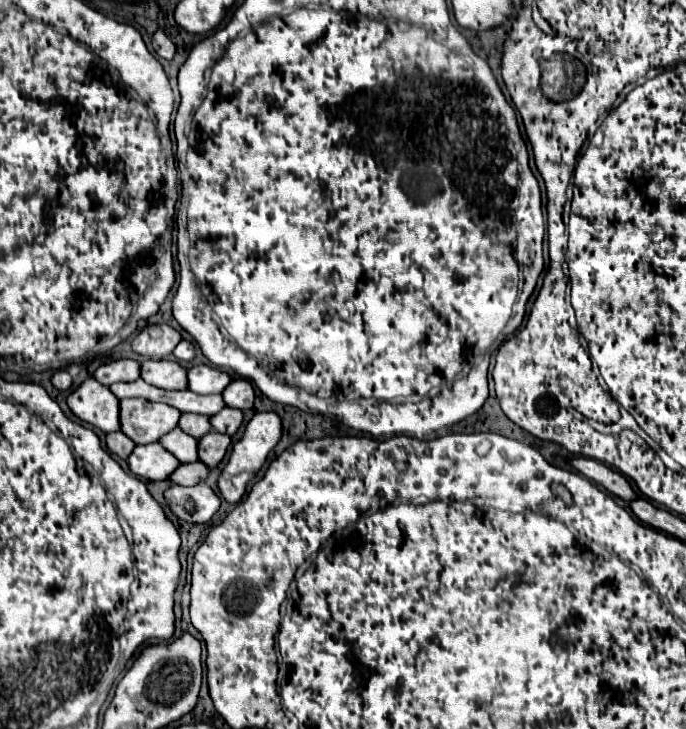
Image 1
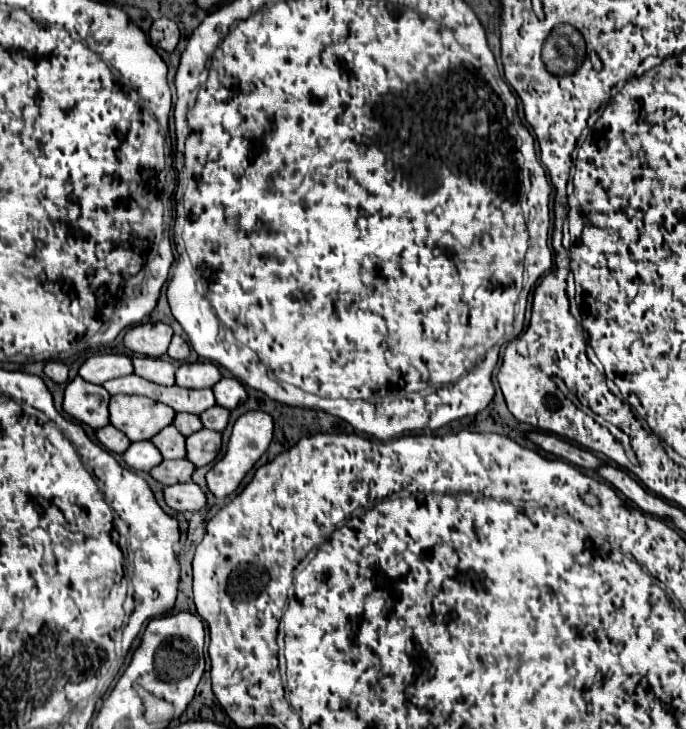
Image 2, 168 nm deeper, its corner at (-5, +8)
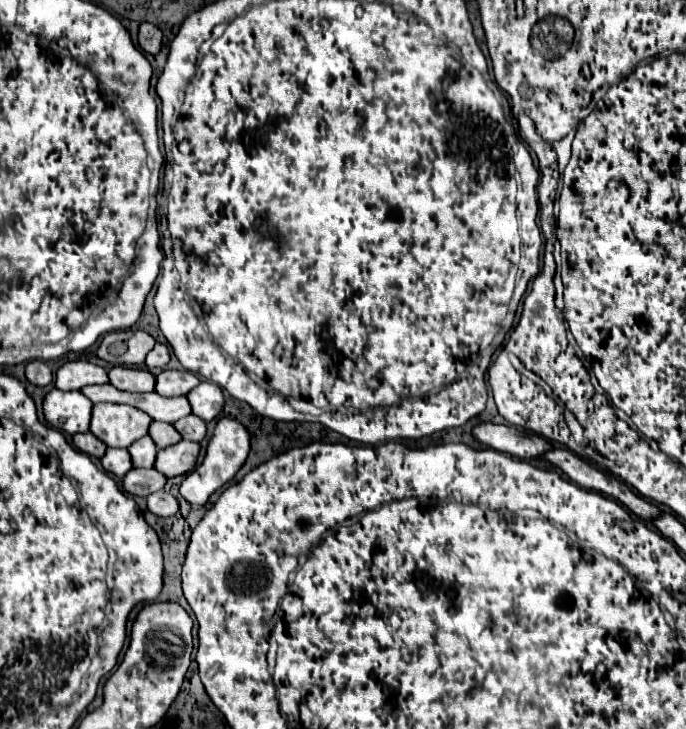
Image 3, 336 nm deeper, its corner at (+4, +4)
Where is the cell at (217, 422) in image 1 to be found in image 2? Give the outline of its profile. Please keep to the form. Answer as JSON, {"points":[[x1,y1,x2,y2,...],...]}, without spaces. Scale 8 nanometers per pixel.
{"points":[[212,406,204,414,200,414,202,426,210,428,210,430,216,430,216,432,222,432,226,428,228,418,230,418,230,412,226,408,220,408,220,406]]}

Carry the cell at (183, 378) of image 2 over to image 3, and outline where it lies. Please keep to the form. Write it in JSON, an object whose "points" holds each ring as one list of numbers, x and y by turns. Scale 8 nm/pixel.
{"points":[[163,370,157,376,155,392,163,396,185,396,189,394,201,380,187,370]]}

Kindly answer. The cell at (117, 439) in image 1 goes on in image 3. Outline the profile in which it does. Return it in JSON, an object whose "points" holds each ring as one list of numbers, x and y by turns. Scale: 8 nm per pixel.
{"points":[[91,432,75,434,75,436,73,436,73,446,75,446,77,450,89,454,89,456,95,456,95,458,103,458,103,454,105,454,105,450,107,450,107,446,105,446,99,438,95,438,95,434,91,434]]}

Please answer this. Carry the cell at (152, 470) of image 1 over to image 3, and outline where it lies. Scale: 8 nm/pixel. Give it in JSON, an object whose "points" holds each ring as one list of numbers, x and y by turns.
{"points":[[107,448,101,464,109,474,113,474,117,478,123,478,133,468,129,450,117,450,117,448]]}

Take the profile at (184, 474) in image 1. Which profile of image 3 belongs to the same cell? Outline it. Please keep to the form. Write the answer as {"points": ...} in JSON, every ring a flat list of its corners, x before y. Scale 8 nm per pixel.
{"points":[[133,468,133,470,129,470,125,474,123,488,125,488,125,492,129,492,133,496,147,498,153,492,163,490,165,482,167,482,167,476,161,474,155,468,149,468,149,470,145,470,145,468]]}

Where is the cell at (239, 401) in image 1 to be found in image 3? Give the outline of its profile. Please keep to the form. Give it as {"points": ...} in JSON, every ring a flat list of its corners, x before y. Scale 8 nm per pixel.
{"points":[[203,380,195,390,191,390,191,394,187,398,191,398,193,414,203,418,205,422,213,420,225,406,225,398,223,398,221,388,215,386,213,382,207,382,207,380]]}

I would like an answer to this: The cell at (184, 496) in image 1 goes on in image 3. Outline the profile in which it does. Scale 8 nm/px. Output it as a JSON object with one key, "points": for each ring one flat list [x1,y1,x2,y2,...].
{"points":[[161,490,161,492,147,496,147,508,161,518,169,518,169,516,175,516,179,512,179,502,173,494]]}

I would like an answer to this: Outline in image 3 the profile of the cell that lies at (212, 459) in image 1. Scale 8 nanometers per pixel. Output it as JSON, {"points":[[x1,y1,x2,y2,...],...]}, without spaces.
{"points":[[181,440,169,448,159,450,157,460,155,460,155,468,163,474,167,474,167,478,173,476,181,476,187,474,195,468,197,458,199,458,199,444,197,442,189,442,189,440]]}

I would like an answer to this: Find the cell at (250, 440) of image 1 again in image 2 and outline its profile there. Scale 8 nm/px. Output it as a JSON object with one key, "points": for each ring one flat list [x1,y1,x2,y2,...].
{"points":[[246,412,234,422,232,436,226,446,226,454,214,464,212,470,206,472,206,486,216,498,226,498,238,488,238,484,242,482,246,472,268,450,268,444,272,440,272,430,274,430,274,422,266,412]]}

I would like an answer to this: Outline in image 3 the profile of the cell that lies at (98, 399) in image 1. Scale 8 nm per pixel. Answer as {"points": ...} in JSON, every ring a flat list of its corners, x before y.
{"points":[[53,388,43,402,43,414,47,422,67,434,87,432,91,422,93,402,83,392,63,392]]}

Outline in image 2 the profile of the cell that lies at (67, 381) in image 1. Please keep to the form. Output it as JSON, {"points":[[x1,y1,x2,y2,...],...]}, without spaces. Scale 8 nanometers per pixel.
{"points":[[46,362,44,374,46,374,50,380,58,382,58,384,68,380,68,368,66,368,64,364,60,364,60,362]]}

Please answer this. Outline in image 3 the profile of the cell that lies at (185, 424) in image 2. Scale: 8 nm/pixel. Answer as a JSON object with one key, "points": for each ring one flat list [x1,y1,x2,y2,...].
{"points":[[153,422,149,436,157,442,159,448,167,448,167,446,177,444,181,440,181,434,175,430,175,426,167,424,167,422]]}

